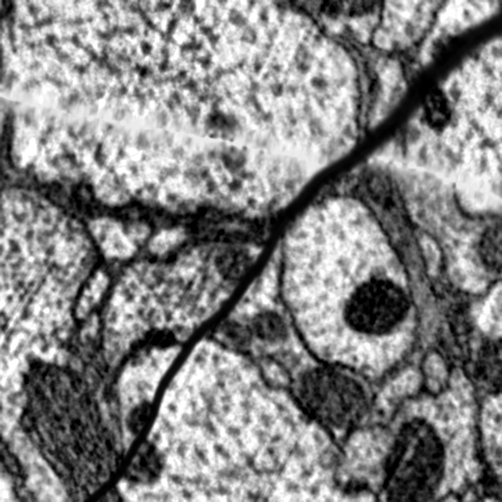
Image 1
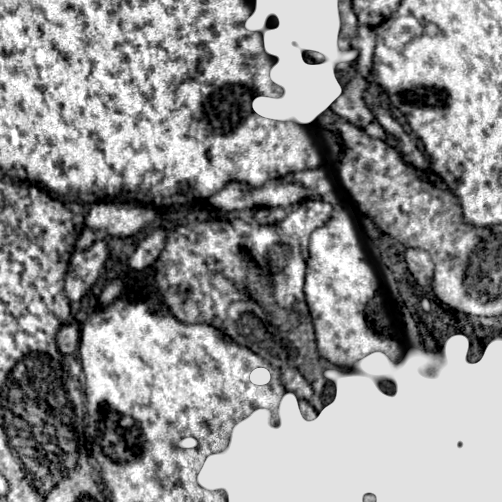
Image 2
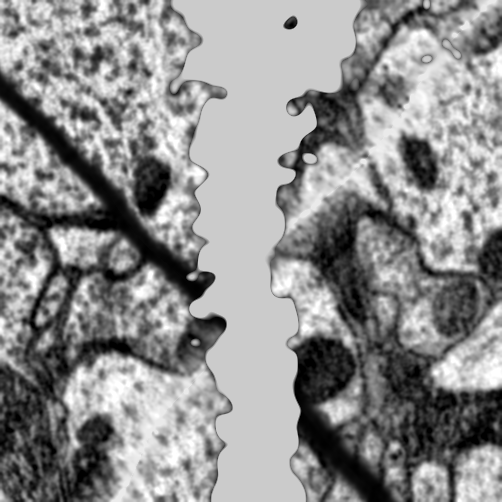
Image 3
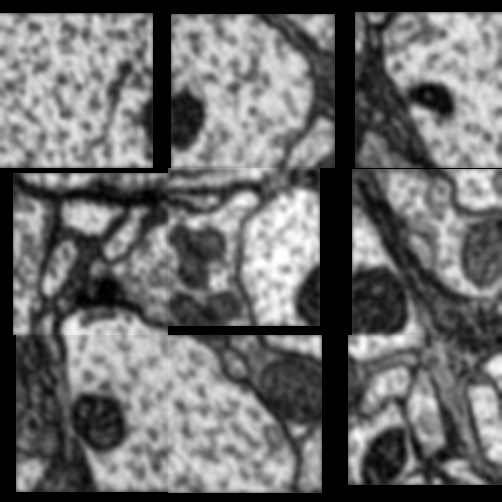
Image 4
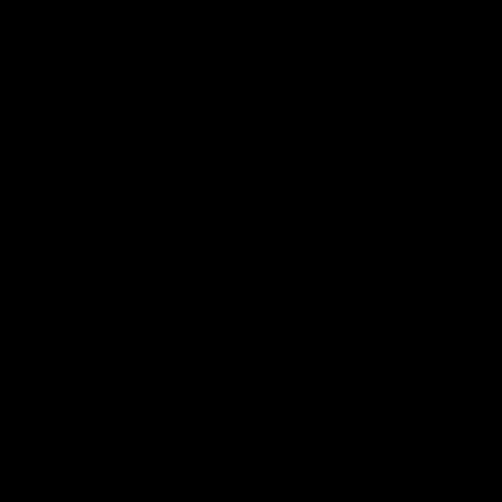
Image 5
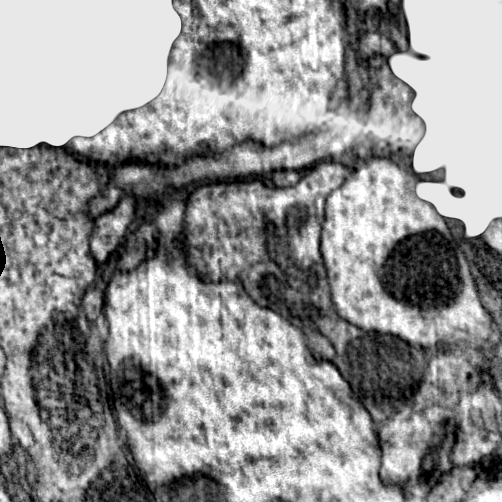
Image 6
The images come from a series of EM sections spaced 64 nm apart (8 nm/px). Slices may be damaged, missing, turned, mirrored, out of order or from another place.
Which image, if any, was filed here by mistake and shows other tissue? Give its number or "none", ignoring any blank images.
none

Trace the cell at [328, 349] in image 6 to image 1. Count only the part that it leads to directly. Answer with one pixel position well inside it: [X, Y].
[274, 374]

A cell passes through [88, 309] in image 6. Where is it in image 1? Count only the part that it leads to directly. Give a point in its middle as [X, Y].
[89, 330]

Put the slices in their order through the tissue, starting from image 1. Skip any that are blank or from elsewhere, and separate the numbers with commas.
1, 3, 4, 2, 6

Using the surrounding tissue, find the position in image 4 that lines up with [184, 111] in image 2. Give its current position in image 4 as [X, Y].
[124, 117]

